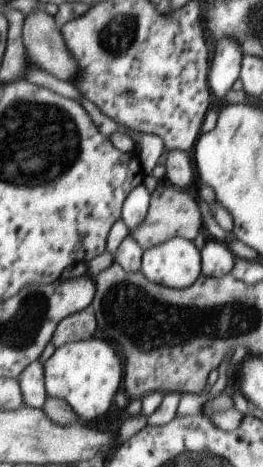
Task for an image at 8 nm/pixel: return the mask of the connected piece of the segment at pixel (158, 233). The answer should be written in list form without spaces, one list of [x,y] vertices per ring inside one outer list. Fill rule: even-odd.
[[[163,180],[156,185],[149,202],[144,222],[128,233],[128,236],[132,237],[132,240],[137,242],[143,251],[174,237],[194,240],[200,228],[200,214],[198,214],[198,206],[192,200],[192,196],[188,196],[185,191],[172,187]]]

